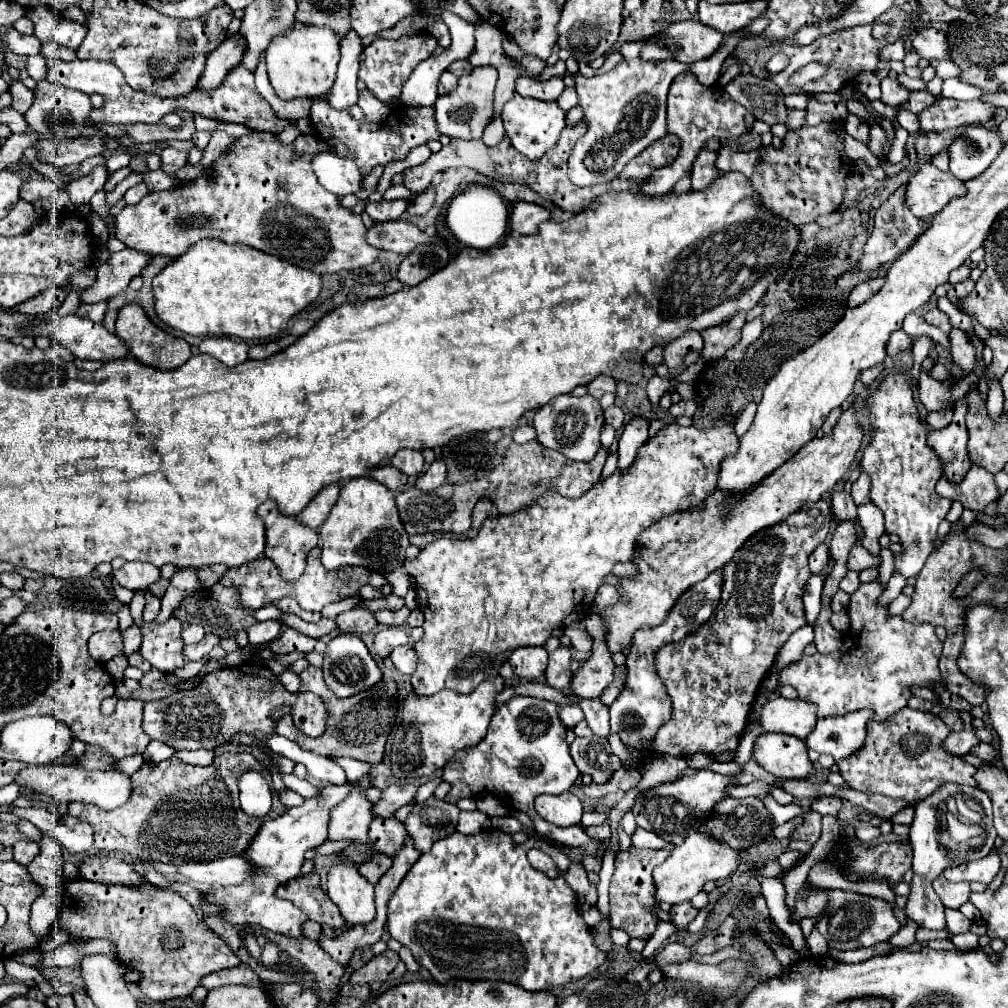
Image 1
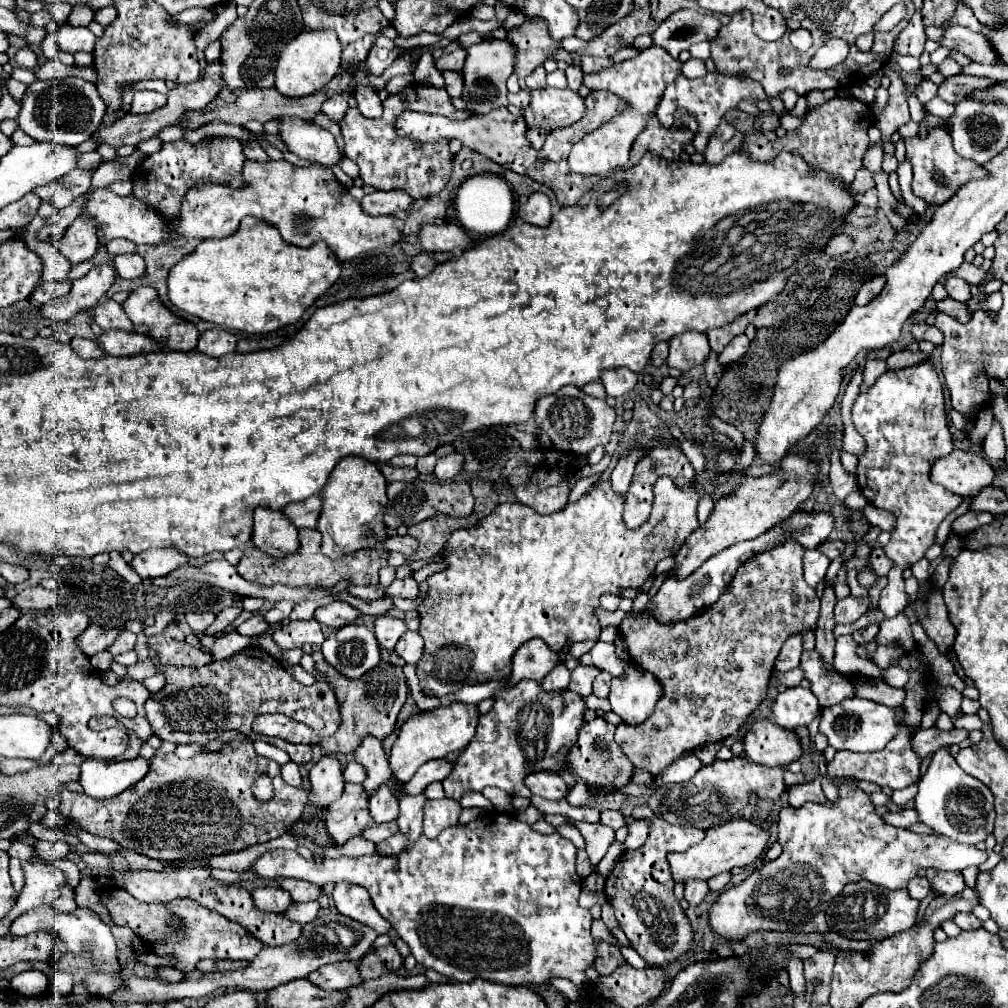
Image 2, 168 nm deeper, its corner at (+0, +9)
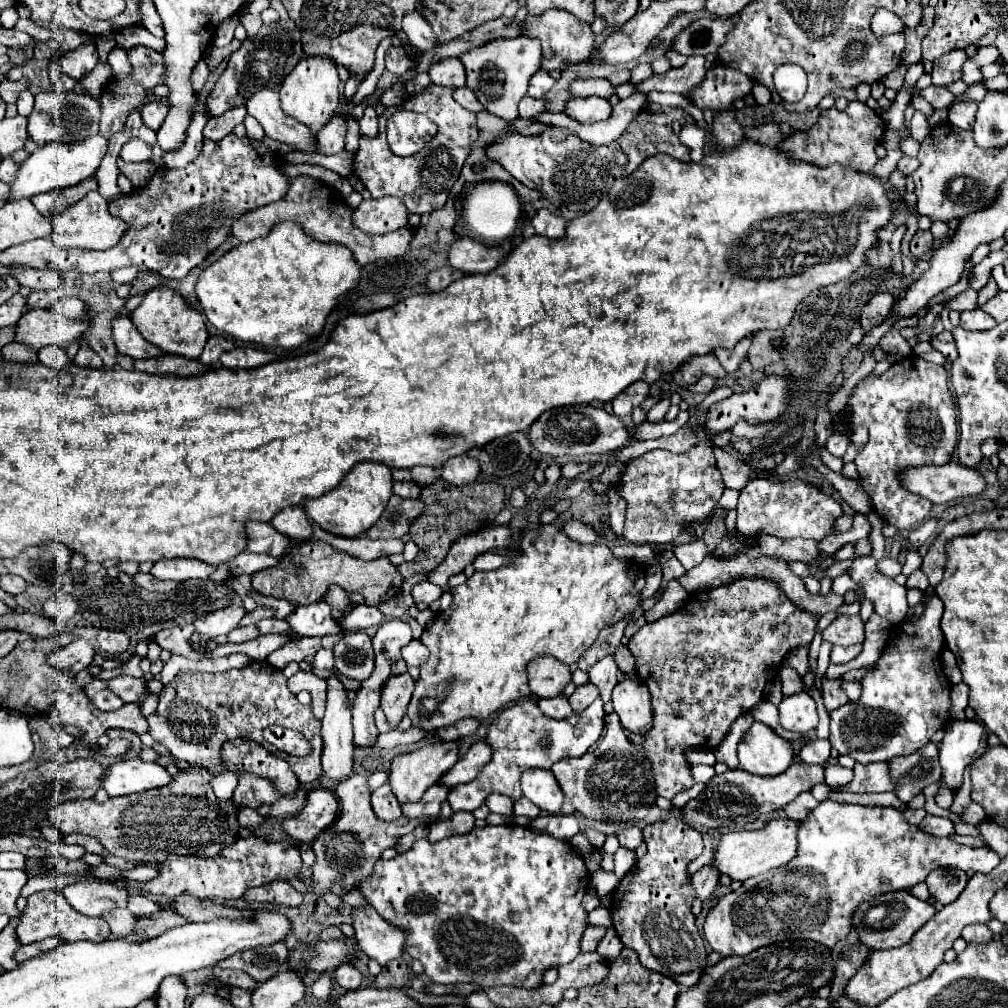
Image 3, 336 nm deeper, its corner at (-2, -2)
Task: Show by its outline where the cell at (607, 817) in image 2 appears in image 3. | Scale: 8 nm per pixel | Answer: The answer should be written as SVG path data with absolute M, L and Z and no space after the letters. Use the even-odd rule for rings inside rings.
M630 827L622 833L618 833L618 841L622 847L628 847L628 849L638 849L642 843L644 843L644 835L638 827Z

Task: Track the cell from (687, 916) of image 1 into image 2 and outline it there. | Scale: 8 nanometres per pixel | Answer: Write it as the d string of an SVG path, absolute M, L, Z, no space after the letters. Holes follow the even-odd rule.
M686 882L686 886L684 886L684 898L692 906L698 906L706 898L706 894L708 894L706 882Z

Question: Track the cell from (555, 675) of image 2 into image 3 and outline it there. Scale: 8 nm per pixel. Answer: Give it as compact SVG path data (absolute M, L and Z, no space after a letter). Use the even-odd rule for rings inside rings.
M558 695L550 701L538 701L538 707L542 709L542 713L546 713L546 717L552 717L552 719L568 719L572 715L570 703L564 695Z

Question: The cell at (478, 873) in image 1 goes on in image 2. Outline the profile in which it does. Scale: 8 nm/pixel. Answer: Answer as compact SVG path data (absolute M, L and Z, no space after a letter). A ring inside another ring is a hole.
M488 812L484 816L480 816L476 822L470 822L468 826L450 826L446 830L440 832L438 838L428 840L424 836L420 836L420 842L416 842L416 846L412 850L406 850L398 856L360 856L360 858L324 858L322 862L314 862L314 860L304 860L296 850L272 850L262 854L258 860L254 860L246 872L256 874L258 878L264 880L274 880L274 878L300 878L300 880L308 880L314 882L318 886L324 886L326 882L350 882L350 884L358 884L364 886L370 892L370 898L376 906L376 910L392 924L392 928L400 934L400 938L410 946L412 956L418 960L418 964L422 964L424 968L432 968L436 972L440 972L446 978L454 978L458 982L468 982L474 978L482 978L482 980L492 980L492 982L500 982L500 984L510 984L510 986L542 986L548 984L552 978L566 978L570 982L574 982L578 988L588 988L590 980L586 976L586 968L590 968L596 960L596 942L590 934L590 926L592 926L592 916L590 910L584 910L578 906L578 896L582 890L582 880L574 870L574 860L576 860L576 846L562 838L560 834L538 834L534 832L528 824L520 822L514 814L510 812Z

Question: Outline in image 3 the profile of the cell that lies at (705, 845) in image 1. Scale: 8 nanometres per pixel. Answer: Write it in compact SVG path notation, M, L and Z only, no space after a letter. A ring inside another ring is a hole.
M784 817L784 819L768 821L768 825L758 831L732 831L720 839L714 859L712 859L712 865L720 873L730 875L732 879L738 879L738 881L746 881L748 877L778 869L778 867L786 865L788 861L792 861L796 855L798 827L800 827L798 821Z

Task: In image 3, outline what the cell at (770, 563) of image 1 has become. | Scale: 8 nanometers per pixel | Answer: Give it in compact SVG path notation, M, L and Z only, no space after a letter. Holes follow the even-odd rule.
M758 577L738 579L728 585L696 593L682 609L678 609L678 613L662 617L662 621L646 623L630 637L628 649L636 657L638 677L648 685L652 693L652 707L656 709L654 727L646 733L642 747L646 759L652 763L656 793L660 797L672 799L694 785L694 781L688 781L688 761L684 757L684 749L718 747L730 725L764 699L764 689L772 679L776 679L784 657L792 649L808 645L814 639L816 623L818 615L794 607L774 581Z

